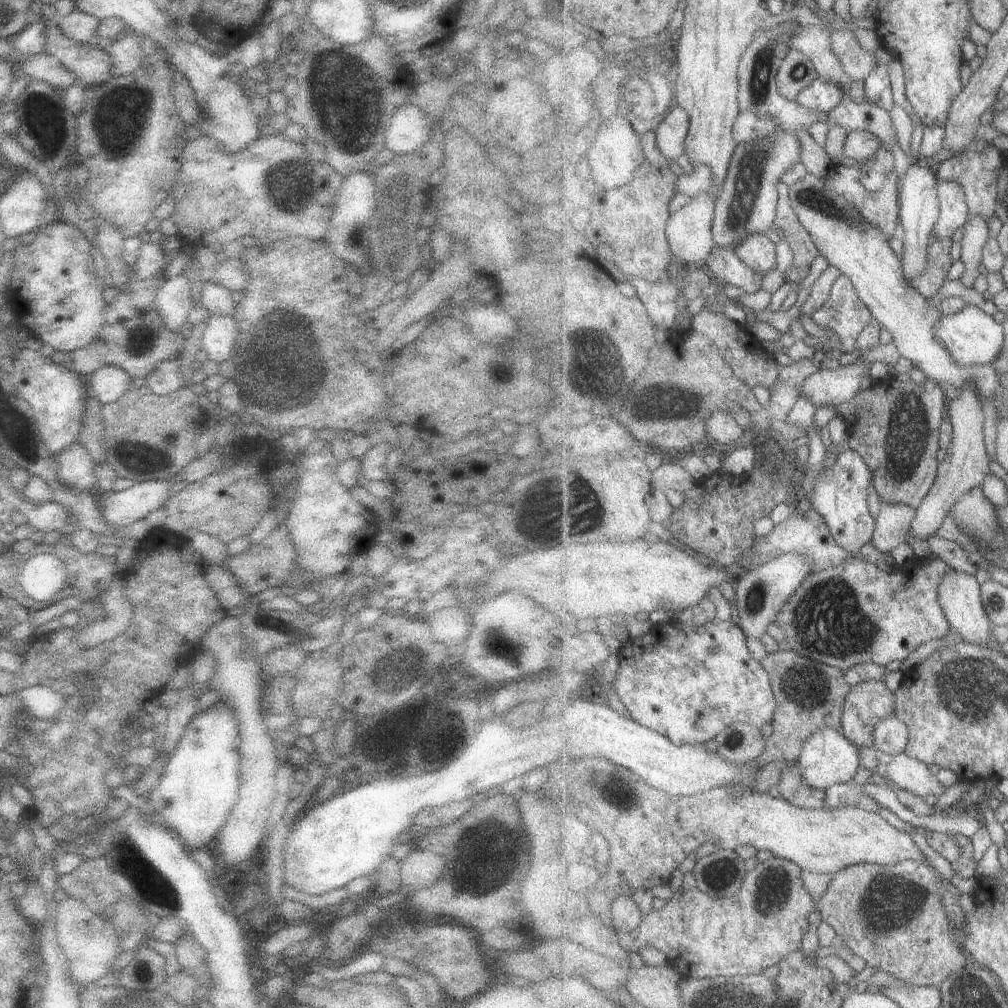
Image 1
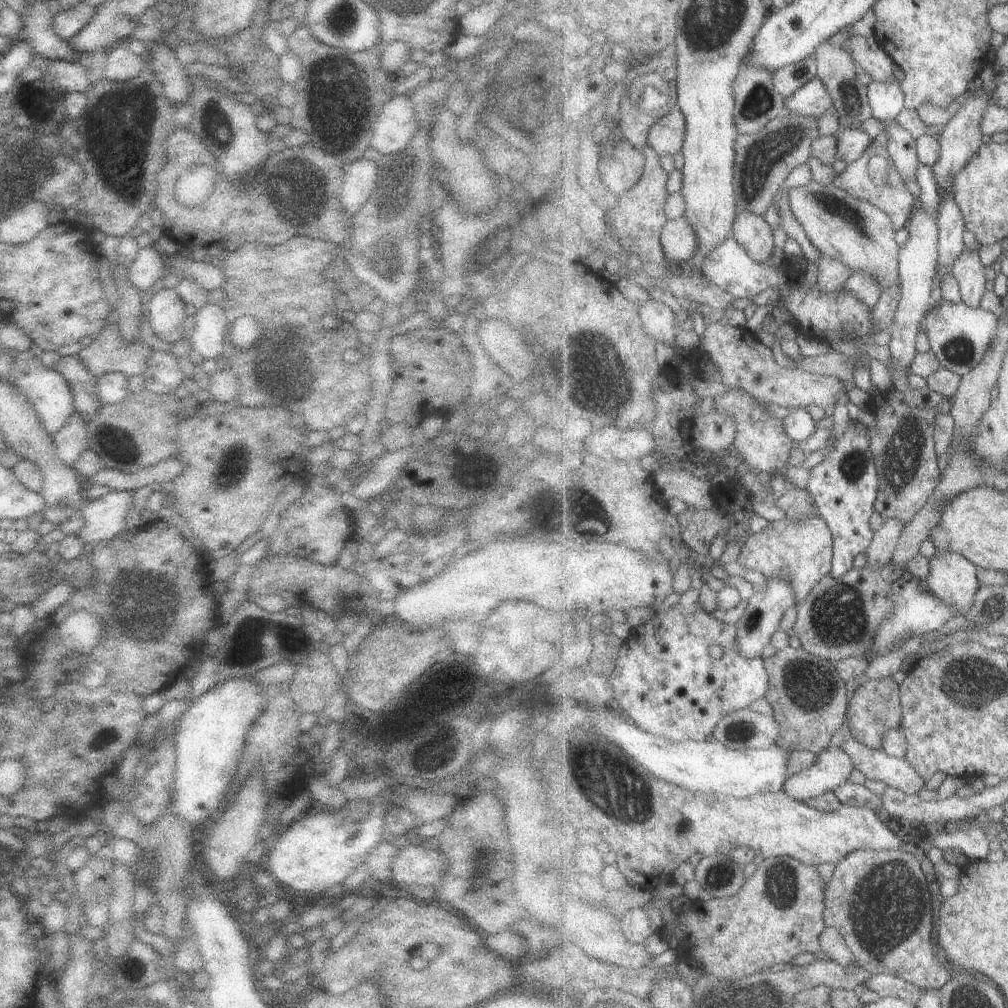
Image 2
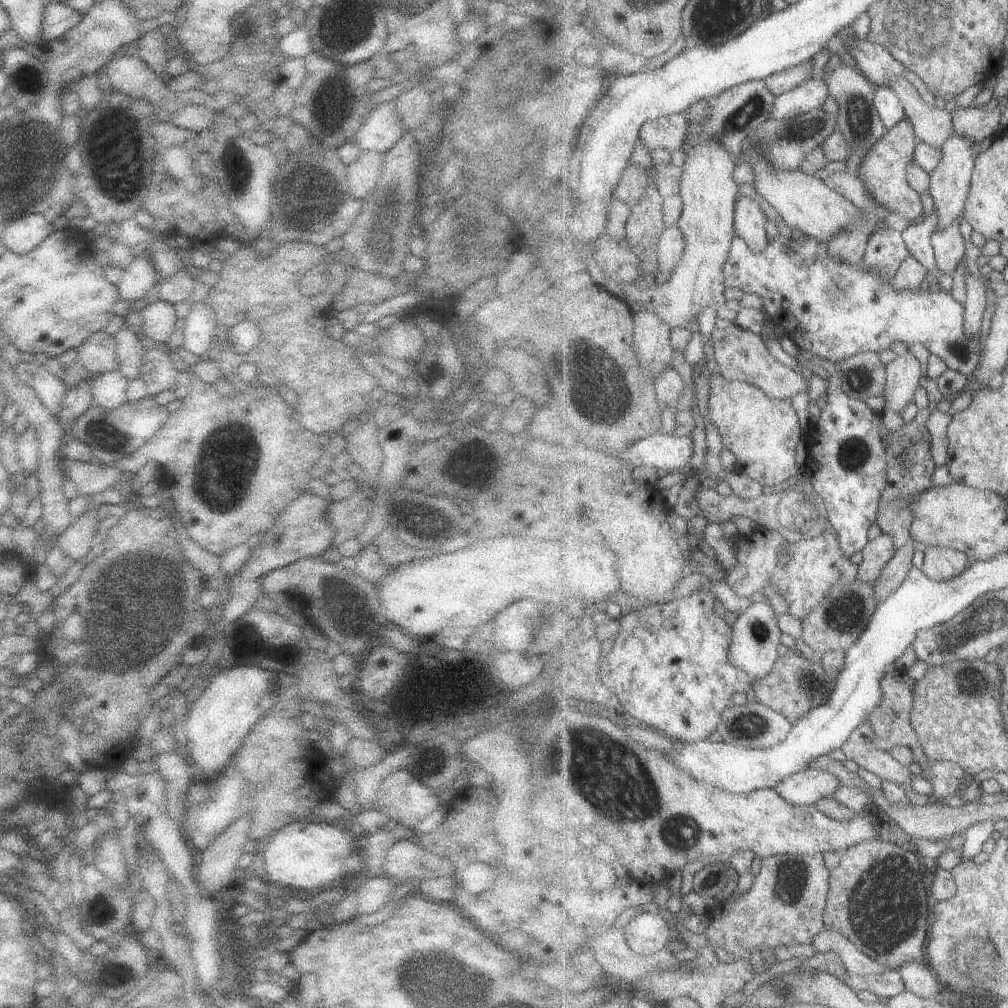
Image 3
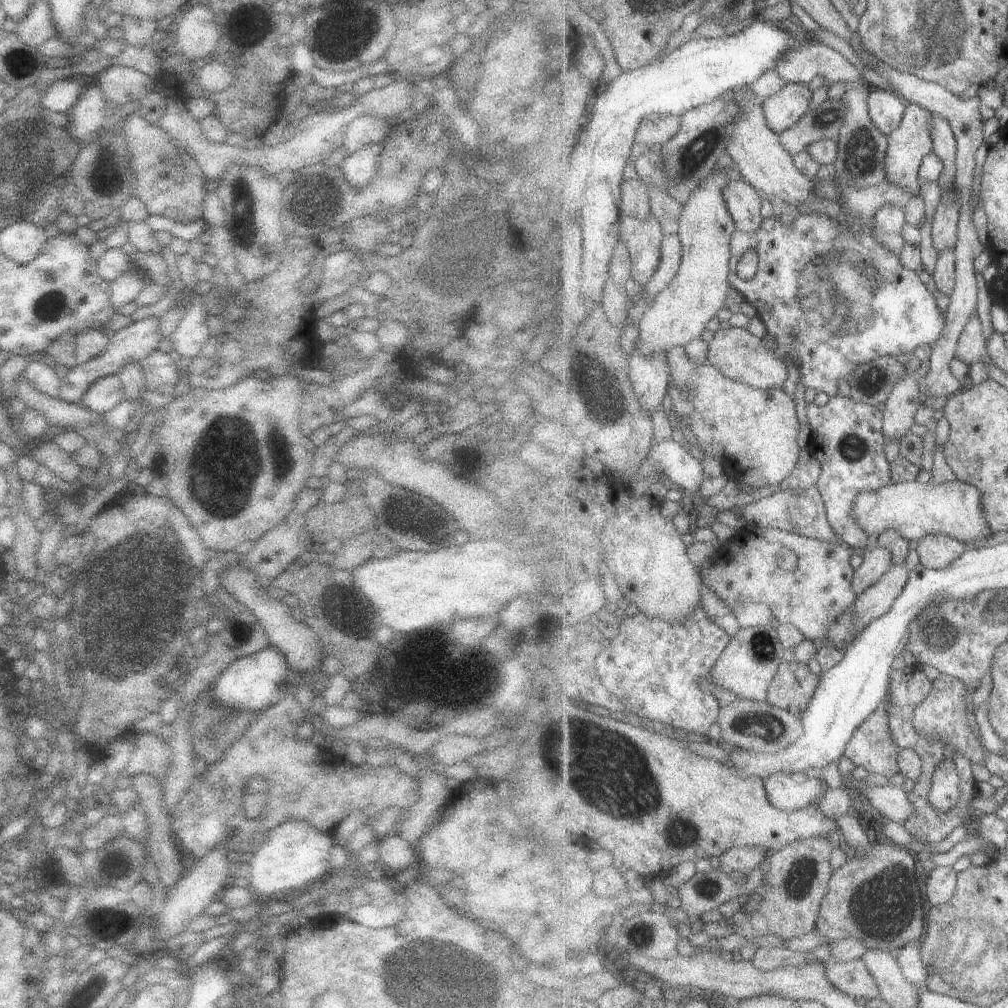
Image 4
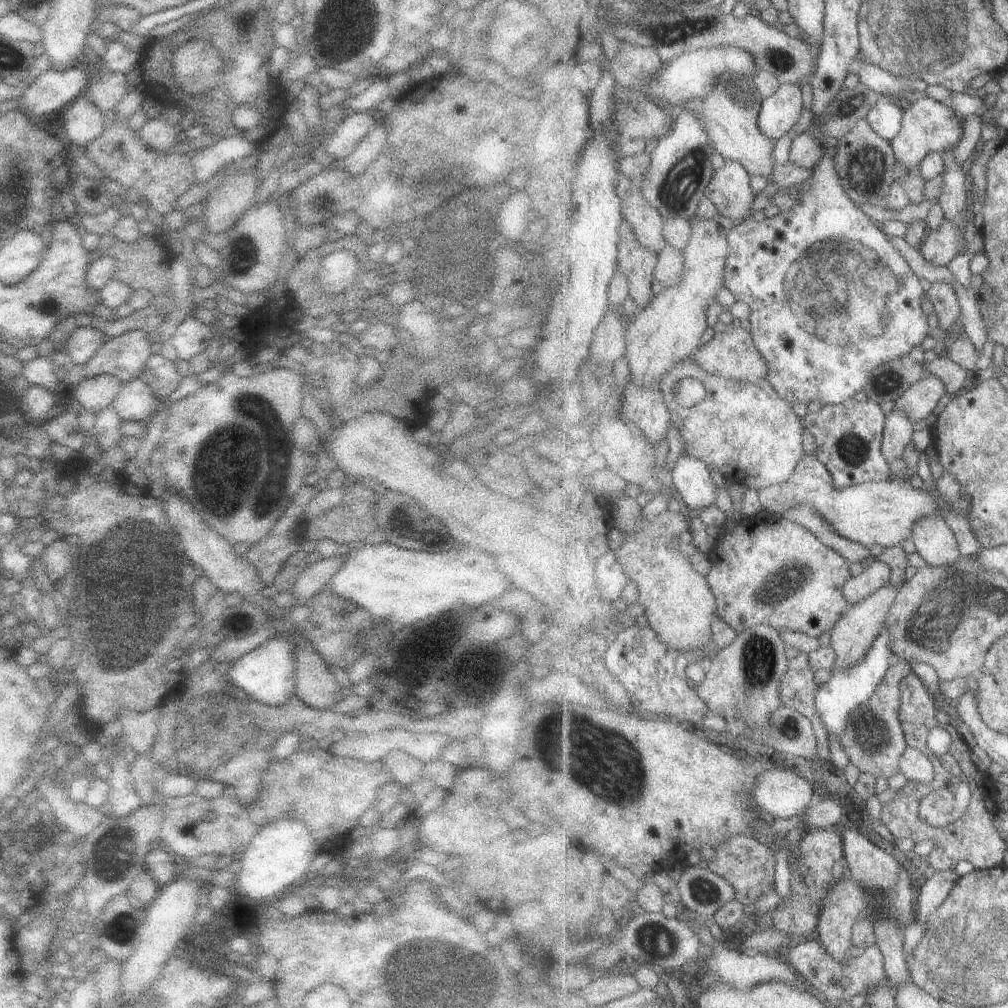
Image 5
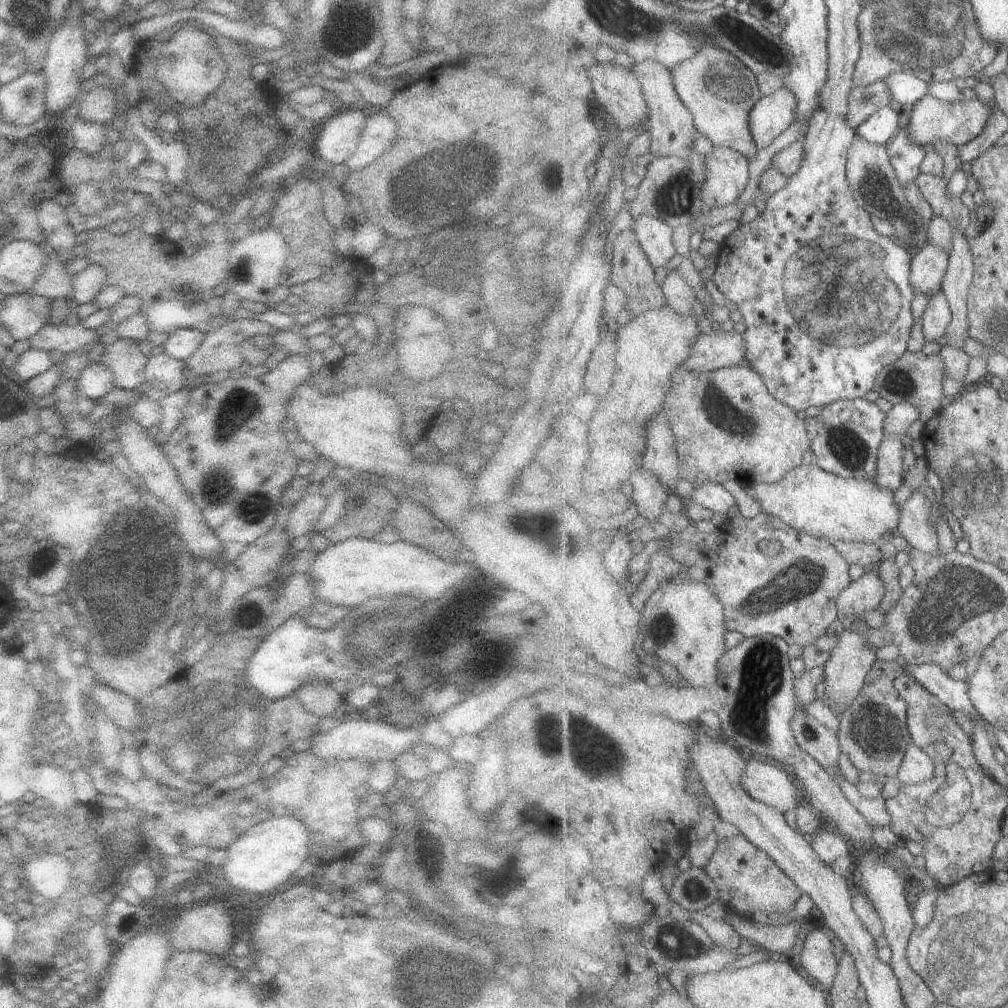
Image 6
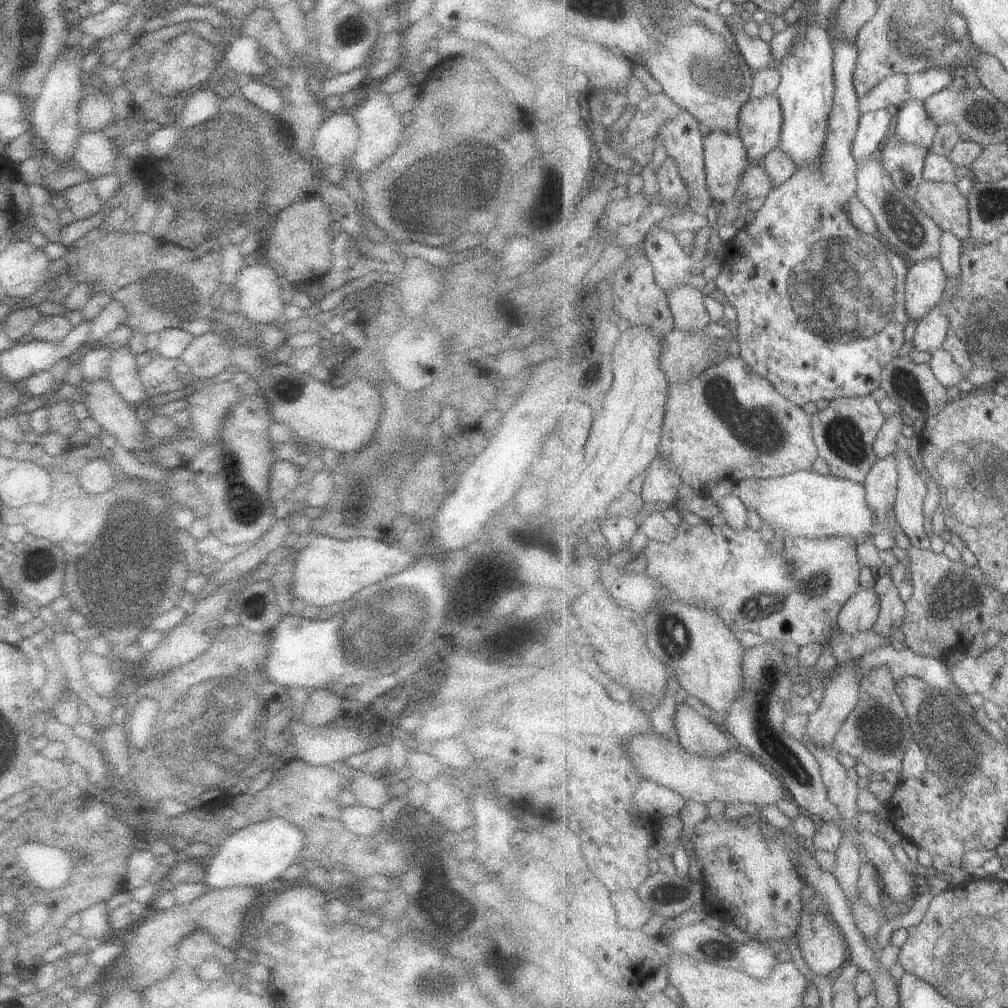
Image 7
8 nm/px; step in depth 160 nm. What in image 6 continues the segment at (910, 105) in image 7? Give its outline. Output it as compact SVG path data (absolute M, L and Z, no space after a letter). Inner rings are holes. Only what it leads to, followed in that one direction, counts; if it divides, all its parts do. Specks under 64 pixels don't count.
M907 126L899 129L887 145L892 165L906 190L906 186L916 180L921 163L930 148L915 144L908 135Z

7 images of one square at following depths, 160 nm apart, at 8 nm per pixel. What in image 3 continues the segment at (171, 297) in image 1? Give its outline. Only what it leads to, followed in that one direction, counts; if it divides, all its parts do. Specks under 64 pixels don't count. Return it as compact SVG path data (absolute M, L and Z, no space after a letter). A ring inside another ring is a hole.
M165 301L149 302L141 310L141 334L139 339L149 339L154 345L165 345L175 324L173 307Z

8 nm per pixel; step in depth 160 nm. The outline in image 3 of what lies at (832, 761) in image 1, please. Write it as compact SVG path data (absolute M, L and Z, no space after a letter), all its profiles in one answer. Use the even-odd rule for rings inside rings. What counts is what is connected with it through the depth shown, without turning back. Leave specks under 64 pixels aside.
M813 765L784 778L774 789L794 805L816 805L822 798L831 797L841 786L837 775L820 771Z

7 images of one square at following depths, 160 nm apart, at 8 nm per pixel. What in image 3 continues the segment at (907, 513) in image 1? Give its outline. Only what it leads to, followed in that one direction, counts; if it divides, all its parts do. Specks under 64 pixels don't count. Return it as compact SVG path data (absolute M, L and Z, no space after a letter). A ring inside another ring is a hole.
M887 533L881 534L868 542L868 545L862 550L863 560L857 566L860 570L856 580L862 583L875 583L881 576L885 565L896 554L895 539Z

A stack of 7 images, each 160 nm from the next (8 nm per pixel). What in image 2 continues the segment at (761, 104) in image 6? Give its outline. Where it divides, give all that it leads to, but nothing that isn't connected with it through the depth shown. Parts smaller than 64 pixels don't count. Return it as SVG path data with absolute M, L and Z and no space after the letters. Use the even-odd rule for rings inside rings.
M818 76L786 99L786 108L796 115L813 115L818 118L836 112L832 94Z

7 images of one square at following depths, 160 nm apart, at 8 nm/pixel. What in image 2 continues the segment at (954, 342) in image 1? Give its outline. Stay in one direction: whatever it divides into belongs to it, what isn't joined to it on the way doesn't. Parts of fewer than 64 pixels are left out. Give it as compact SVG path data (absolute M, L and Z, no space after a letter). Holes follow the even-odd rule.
M942 300L940 305L922 318L920 332L927 334L932 351L942 366L963 376L979 365L984 360L985 353L992 348L992 342L999 332L999 322L998 312L987 312L981 307L973 308L963 301L954 303Z

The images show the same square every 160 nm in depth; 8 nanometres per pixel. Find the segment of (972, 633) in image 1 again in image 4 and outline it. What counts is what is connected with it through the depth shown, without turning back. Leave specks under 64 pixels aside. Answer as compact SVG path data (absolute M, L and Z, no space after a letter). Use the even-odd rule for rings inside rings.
M933 535L922 538L915 548L919 562L930 569L942 569L953 564L968 551L968 546L949 535Z

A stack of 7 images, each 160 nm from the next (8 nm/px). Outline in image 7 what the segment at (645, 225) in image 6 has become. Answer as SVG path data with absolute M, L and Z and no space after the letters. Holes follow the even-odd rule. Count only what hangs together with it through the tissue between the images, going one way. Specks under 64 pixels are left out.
M655 224L644 241L645 254L651 261L657 284L668 293L679 285L705 288L703 270L713 259L710 256L695 260L681 246L676 235Z

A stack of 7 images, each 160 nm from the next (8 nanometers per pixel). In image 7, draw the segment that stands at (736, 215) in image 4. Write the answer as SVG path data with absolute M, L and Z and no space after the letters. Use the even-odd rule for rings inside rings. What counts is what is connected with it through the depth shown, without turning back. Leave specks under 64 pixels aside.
M709 132L704 137L706 183L715 200L727 203L737 196L744 170L751 164L740 134Z

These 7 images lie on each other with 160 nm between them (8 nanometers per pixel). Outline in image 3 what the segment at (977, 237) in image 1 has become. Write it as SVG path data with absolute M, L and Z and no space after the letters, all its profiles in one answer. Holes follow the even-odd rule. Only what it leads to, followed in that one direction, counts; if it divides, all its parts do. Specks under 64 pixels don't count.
M966 275L967 300L964 302L965 330L969 337L979 337L981 334L981 322L987 306L987 296L985 296L985 284L975 275Z

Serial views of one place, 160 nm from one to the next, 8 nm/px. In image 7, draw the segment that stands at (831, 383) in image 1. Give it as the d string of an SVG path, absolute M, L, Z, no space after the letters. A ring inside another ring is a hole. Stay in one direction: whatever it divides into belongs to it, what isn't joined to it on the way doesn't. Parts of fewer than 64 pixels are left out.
M712 322L707 328L698 333L686 333L680 330L673 330L663 337L663 353L660 354L660 367L664 370L665 376L670 384L685 383L695 376L699 376L707 370L711 358L716 354L718 340L731 341L732 335L725 326L720 326L717 322Z

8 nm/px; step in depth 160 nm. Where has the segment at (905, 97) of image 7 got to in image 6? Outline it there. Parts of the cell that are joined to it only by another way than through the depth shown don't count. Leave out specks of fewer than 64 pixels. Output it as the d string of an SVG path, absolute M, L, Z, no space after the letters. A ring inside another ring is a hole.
M885 80L866 87L854 87L849 95L848 125L856 129L878 110L895 105L892 91Z

